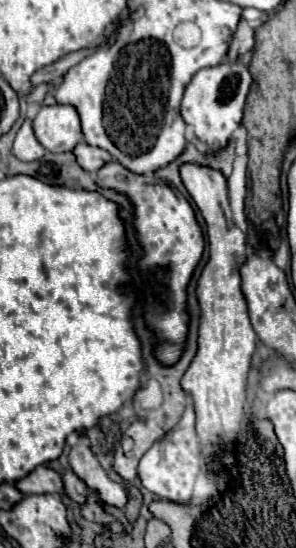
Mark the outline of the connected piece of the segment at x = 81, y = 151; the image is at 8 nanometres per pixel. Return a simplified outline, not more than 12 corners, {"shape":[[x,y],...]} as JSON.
{"shape":[[80,142],[74,156],[84,170],[96,174],[112,162],[106,150]]}

